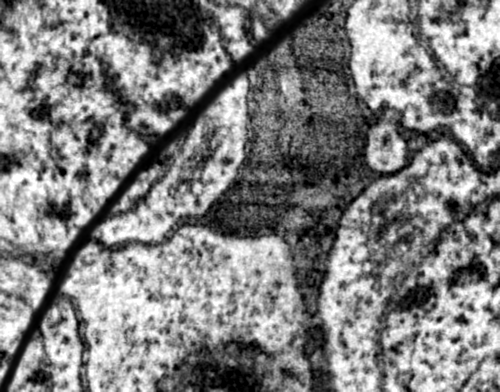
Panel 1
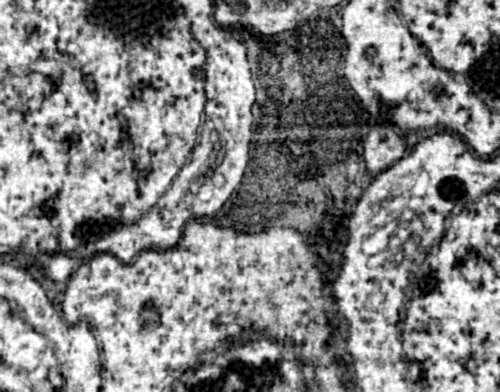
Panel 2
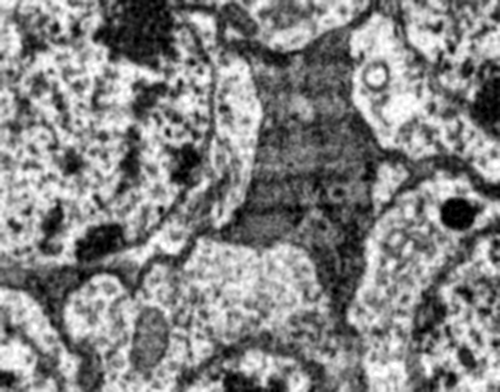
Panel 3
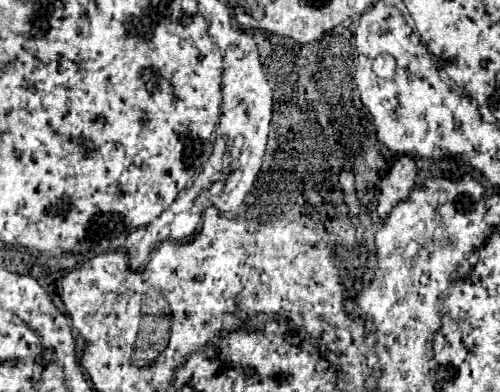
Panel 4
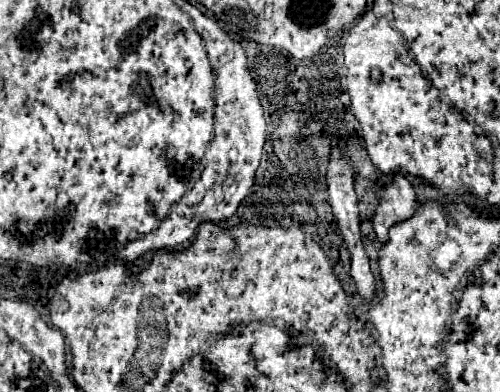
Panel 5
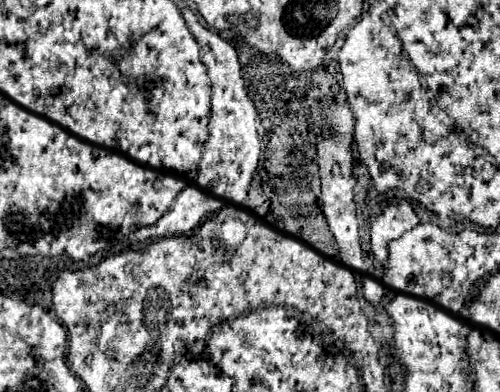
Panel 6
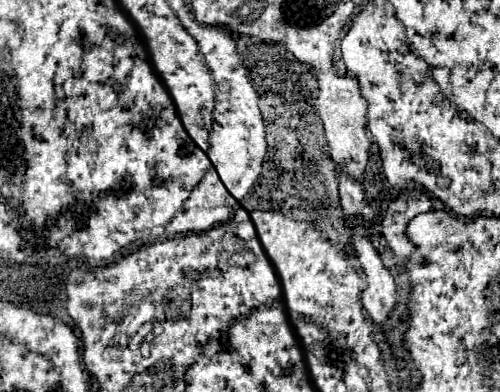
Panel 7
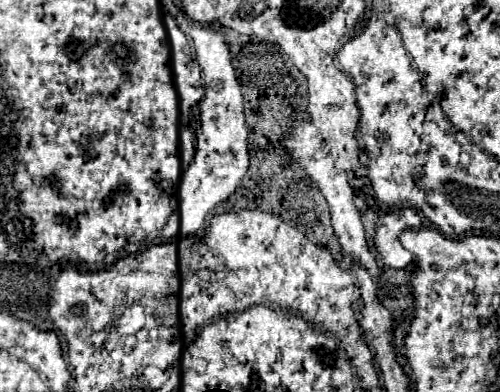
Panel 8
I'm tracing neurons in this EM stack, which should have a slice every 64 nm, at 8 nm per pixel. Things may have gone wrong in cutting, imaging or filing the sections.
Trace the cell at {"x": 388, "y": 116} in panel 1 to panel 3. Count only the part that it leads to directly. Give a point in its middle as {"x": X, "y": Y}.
{"x": 391, "y": 175}

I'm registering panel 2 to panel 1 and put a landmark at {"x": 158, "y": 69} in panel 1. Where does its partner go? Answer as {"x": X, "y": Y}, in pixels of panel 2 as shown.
{"x": 129, "y": 61}

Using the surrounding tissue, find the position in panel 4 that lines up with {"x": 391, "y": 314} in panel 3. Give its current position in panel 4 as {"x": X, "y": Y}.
{"x": 396, "y": 304}

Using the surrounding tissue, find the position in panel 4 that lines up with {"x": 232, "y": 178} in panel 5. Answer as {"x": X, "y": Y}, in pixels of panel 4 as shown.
{"x": 239, "y": 165}

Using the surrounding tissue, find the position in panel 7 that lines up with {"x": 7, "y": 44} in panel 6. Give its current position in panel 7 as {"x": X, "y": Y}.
{"x": 28, "y": 29}

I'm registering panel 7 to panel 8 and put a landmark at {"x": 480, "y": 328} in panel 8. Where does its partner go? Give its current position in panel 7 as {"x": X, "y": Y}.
{"x": 493, "y": 317}

